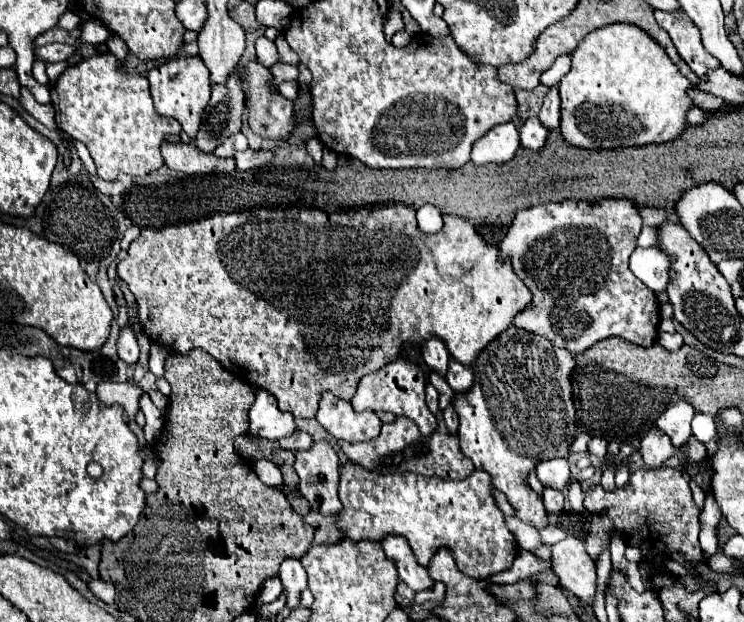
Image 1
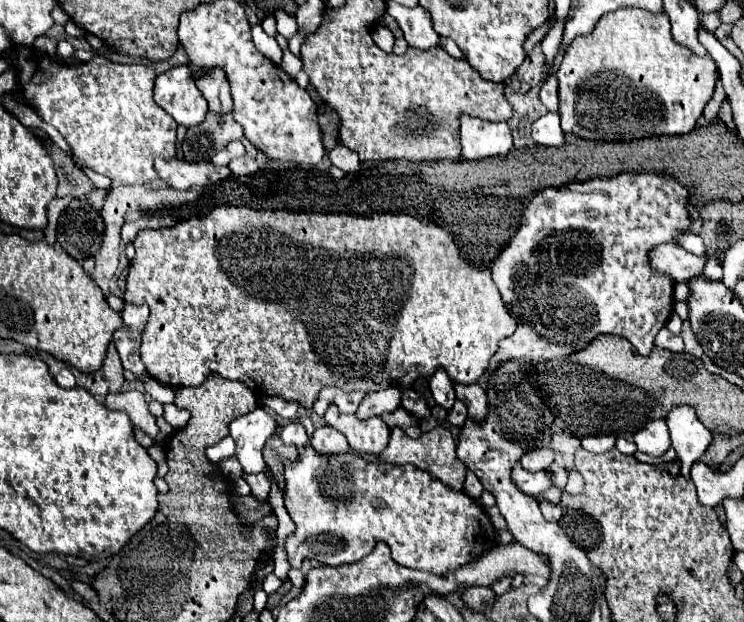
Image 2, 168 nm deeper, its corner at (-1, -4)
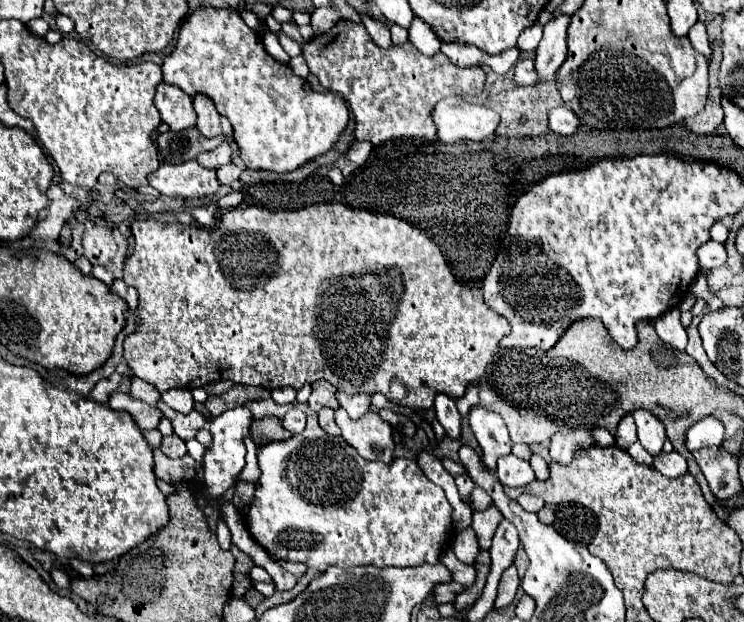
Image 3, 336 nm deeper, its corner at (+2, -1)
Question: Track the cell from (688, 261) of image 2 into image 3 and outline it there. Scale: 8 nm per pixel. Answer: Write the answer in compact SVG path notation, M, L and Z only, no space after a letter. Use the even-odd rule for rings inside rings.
M708 241L704 243L700 249L698 249L698 261L700 261L700 267L702 269L714 269L714 267L720 267L726 263L728 259L728 253L726 253L726 247L722 243L716 243L716 241Z

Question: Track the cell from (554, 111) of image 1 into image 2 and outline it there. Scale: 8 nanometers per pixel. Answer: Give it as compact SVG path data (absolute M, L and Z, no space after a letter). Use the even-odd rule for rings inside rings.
M549 76L541 86L541 102L549 112L559 112L559 92L557 92L557 76Z

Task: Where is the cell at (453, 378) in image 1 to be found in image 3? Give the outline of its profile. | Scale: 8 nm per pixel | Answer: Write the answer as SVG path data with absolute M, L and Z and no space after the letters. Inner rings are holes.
M480 405L470 409L470 427L484 451L484 465L488 471L496 469L496 461L502 455L510 453L512 441L508 437L508 429L498 413L492 413Z

